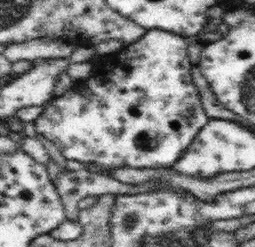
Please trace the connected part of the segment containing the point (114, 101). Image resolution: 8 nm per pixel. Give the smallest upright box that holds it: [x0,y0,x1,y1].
[34,29,209,173]

